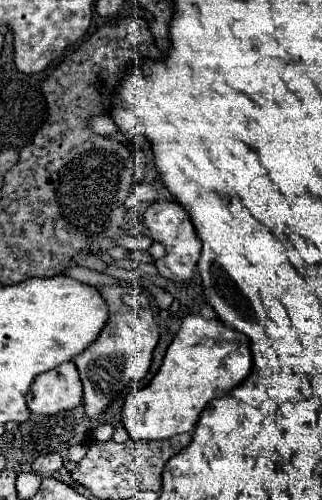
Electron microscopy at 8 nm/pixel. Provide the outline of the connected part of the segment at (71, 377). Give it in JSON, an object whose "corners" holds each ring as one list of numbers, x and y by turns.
{"corners":[[65,362,51,372,35,378,29,394,27,408,37,416,53,416,63,410,73,410,81,404,83,386,73,362]]}

